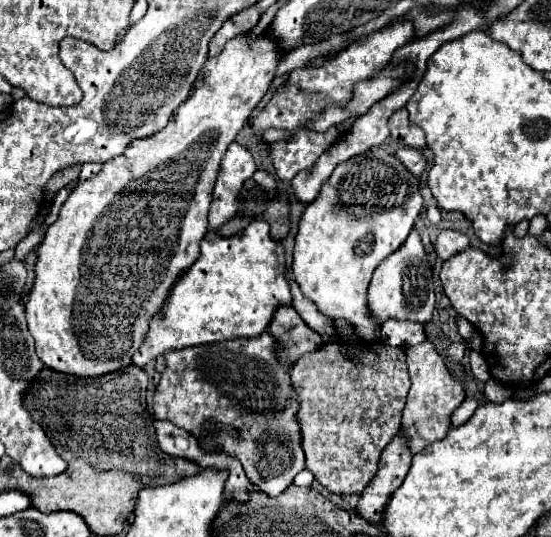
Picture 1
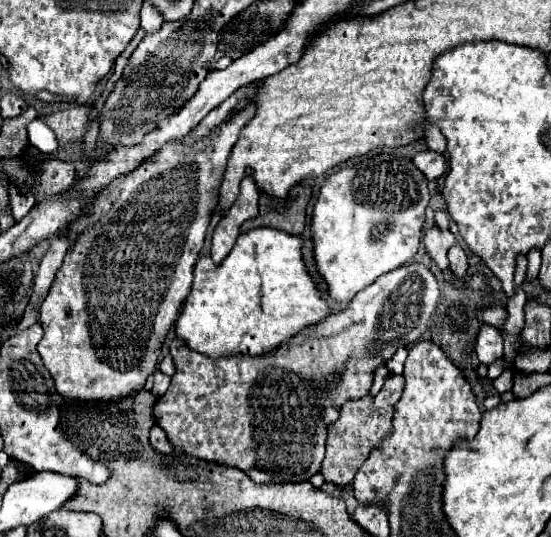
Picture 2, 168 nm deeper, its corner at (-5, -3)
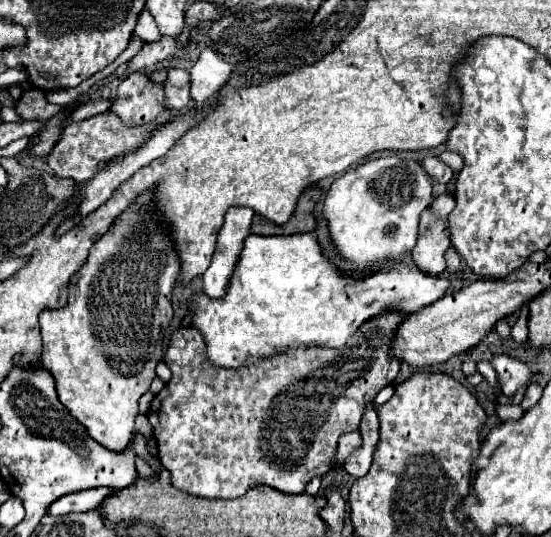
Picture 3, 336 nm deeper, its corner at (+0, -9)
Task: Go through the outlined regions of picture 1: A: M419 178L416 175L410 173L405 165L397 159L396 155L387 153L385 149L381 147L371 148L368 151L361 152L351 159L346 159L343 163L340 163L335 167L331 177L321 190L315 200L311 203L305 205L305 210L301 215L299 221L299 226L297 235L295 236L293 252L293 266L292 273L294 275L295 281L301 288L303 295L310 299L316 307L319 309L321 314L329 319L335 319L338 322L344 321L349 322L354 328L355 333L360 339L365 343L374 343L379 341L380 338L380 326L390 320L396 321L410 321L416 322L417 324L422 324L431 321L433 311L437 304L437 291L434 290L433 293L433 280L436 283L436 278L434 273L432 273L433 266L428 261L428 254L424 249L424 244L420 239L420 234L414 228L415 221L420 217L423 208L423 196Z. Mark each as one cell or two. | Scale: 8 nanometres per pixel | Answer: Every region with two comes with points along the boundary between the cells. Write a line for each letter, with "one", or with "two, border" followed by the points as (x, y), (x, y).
A: two, border (413, 227), (404, 243), (372, 272), (365, 299), (368, 314), (379, 326)

